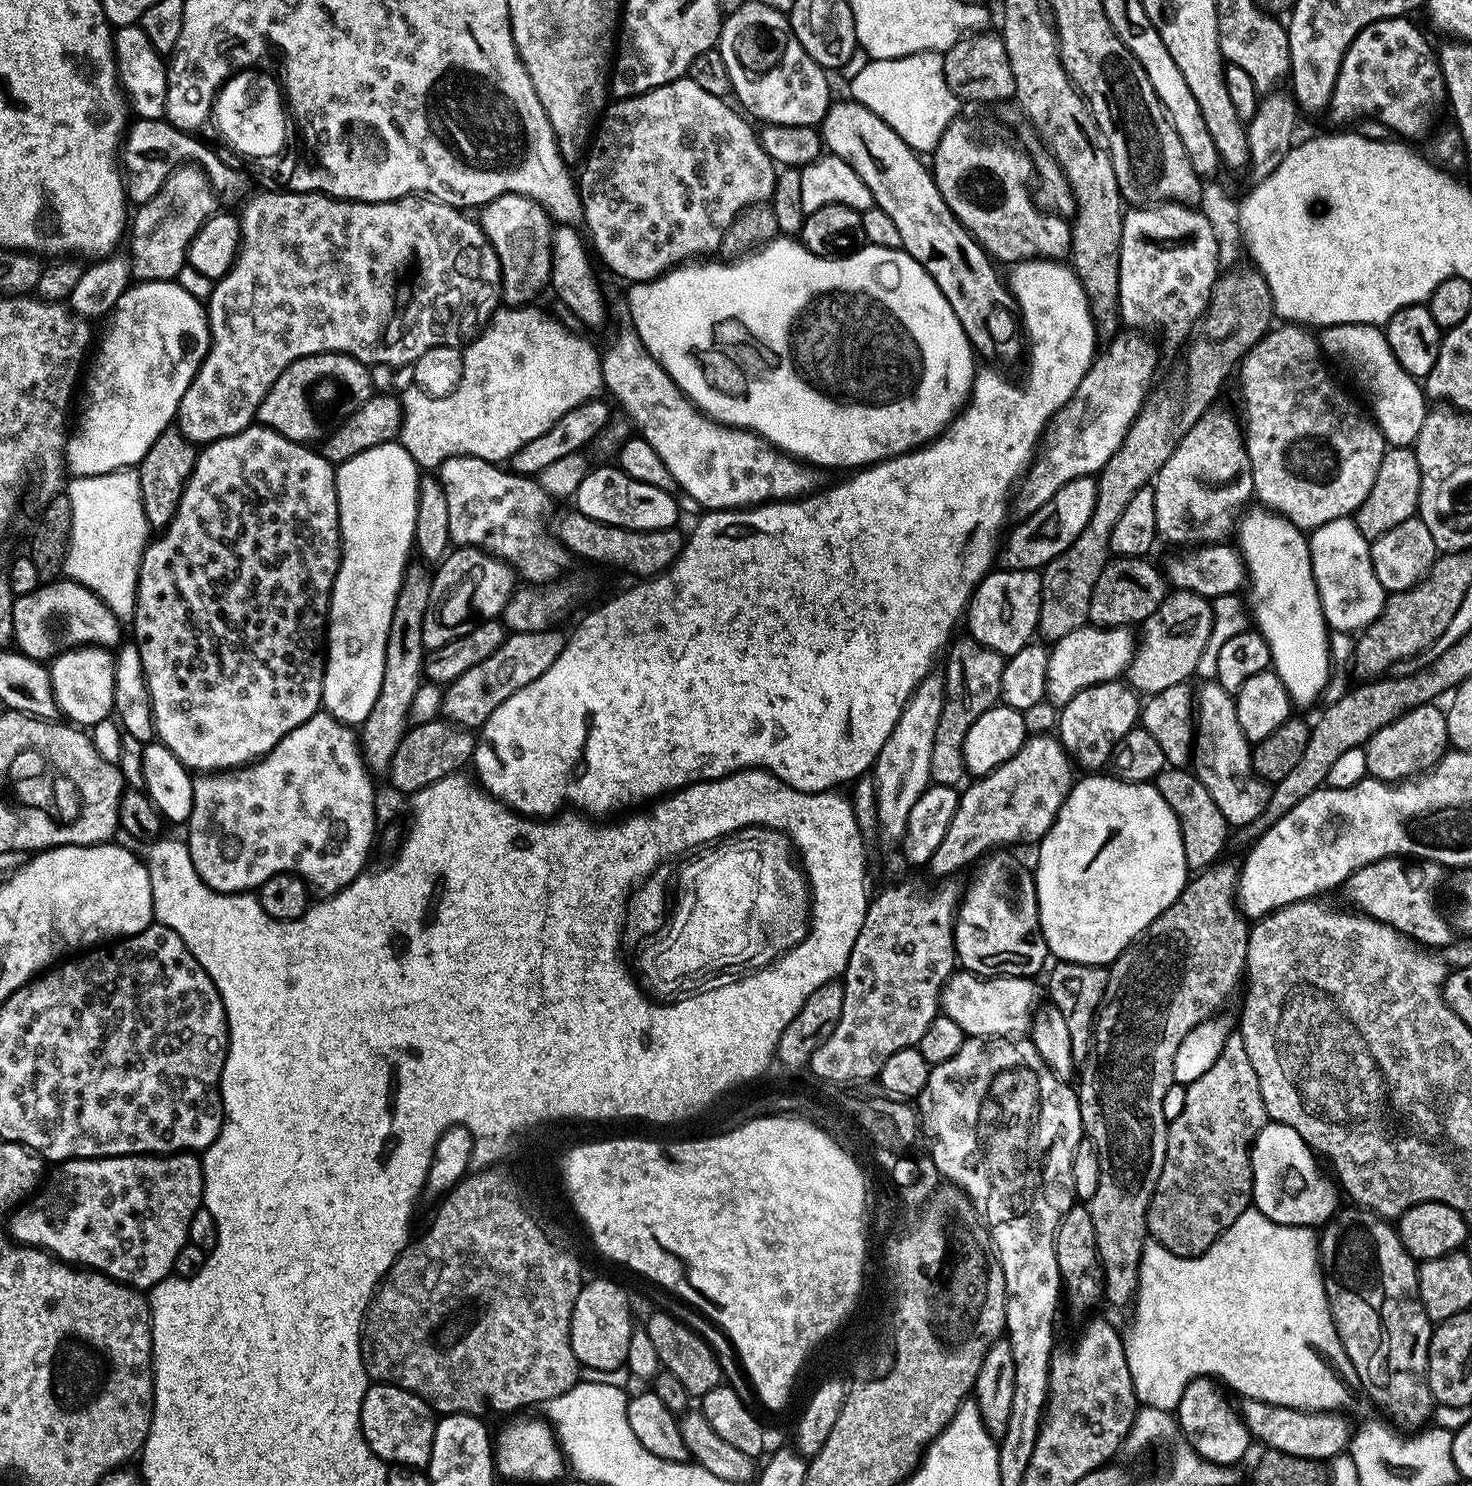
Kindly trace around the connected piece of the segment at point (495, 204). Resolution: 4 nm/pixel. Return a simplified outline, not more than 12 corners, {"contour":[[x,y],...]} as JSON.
{"contour":[[502,194],[478,223],[505,289],[549,287],[554,221],[538,200]]}

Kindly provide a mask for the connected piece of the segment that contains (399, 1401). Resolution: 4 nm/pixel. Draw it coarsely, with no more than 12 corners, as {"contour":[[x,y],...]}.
{"contour":[[369,1383],[362,1434],[389,1465],[423,1469],[437,1413],[393,1384]]}

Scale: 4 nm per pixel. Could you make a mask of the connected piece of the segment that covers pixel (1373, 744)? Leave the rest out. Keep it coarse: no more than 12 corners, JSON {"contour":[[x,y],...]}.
{"contour":[[1423,704],[1363,745],[1368,776],[1411,780],[1449,751],[1443,707]]}

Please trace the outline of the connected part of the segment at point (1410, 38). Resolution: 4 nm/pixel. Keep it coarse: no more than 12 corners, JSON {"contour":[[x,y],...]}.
{"contour":[[1407,15],[1350,42],[1326,109],[1424,136],[1445,99]]}

